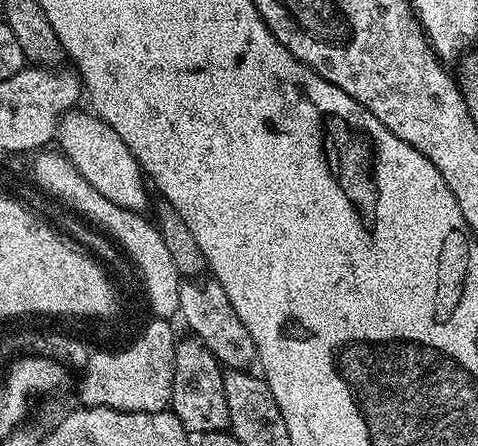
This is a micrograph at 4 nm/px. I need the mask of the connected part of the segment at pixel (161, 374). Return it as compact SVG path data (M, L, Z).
M153 320L138 342L122 350L88 355L81 378L81 406L106 406L127 412L159 412L173 401L173 348L175 337L168 321Z

